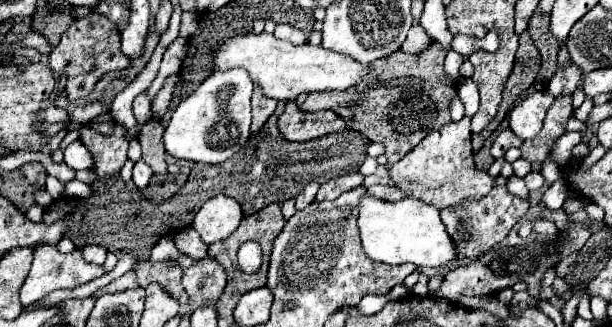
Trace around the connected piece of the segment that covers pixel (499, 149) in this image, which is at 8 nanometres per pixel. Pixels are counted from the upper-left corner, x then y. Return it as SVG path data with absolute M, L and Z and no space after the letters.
M504 129L496 135L494 143L492 143L492 155L496 159L500 159L508 147L520 147L522 145L522 139L518 135L514 135L510 129Z

